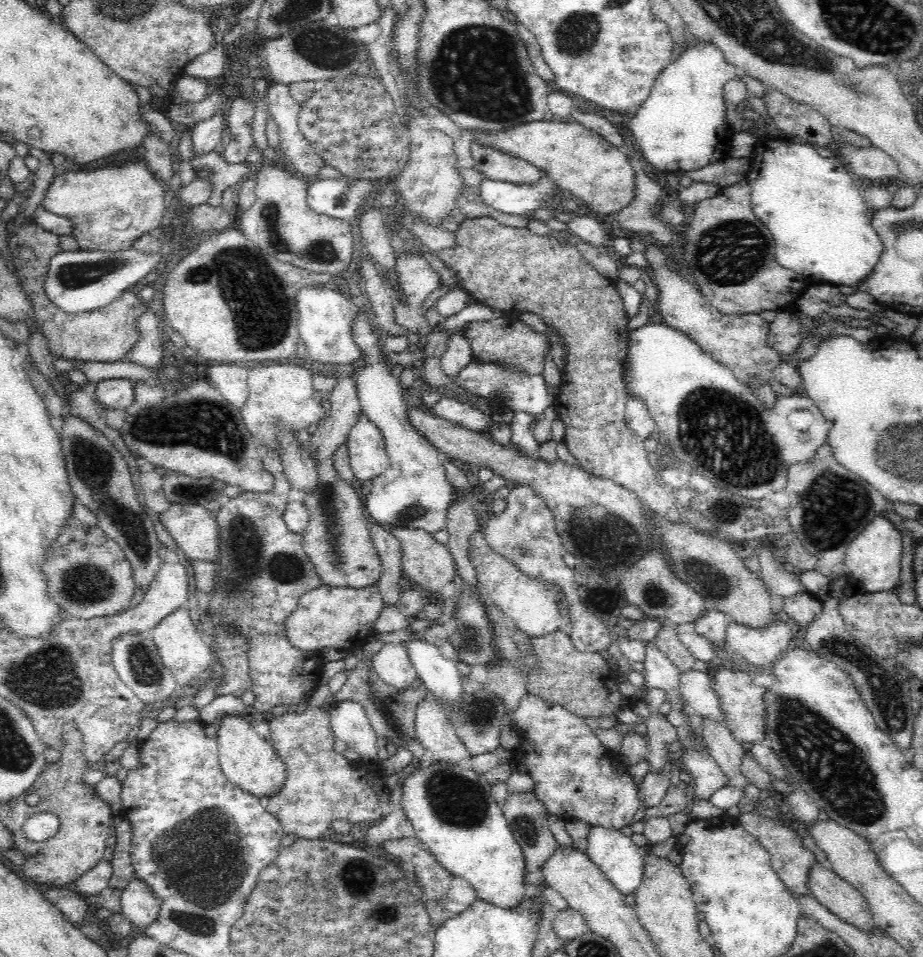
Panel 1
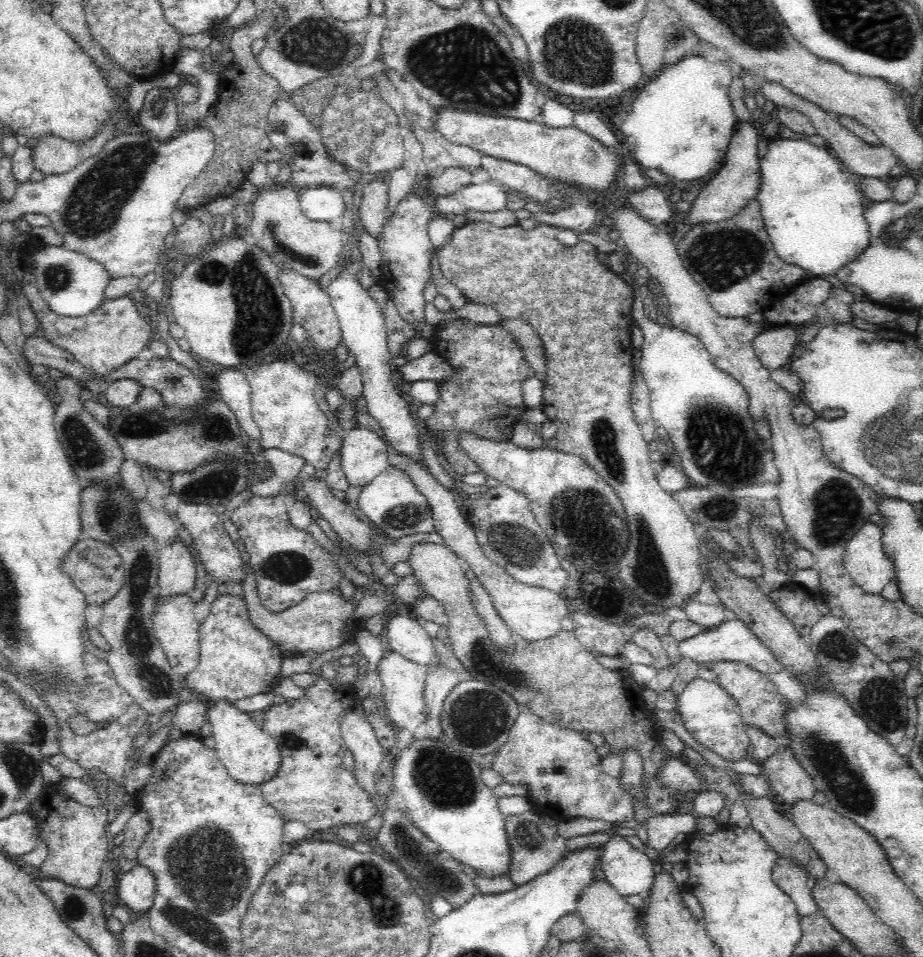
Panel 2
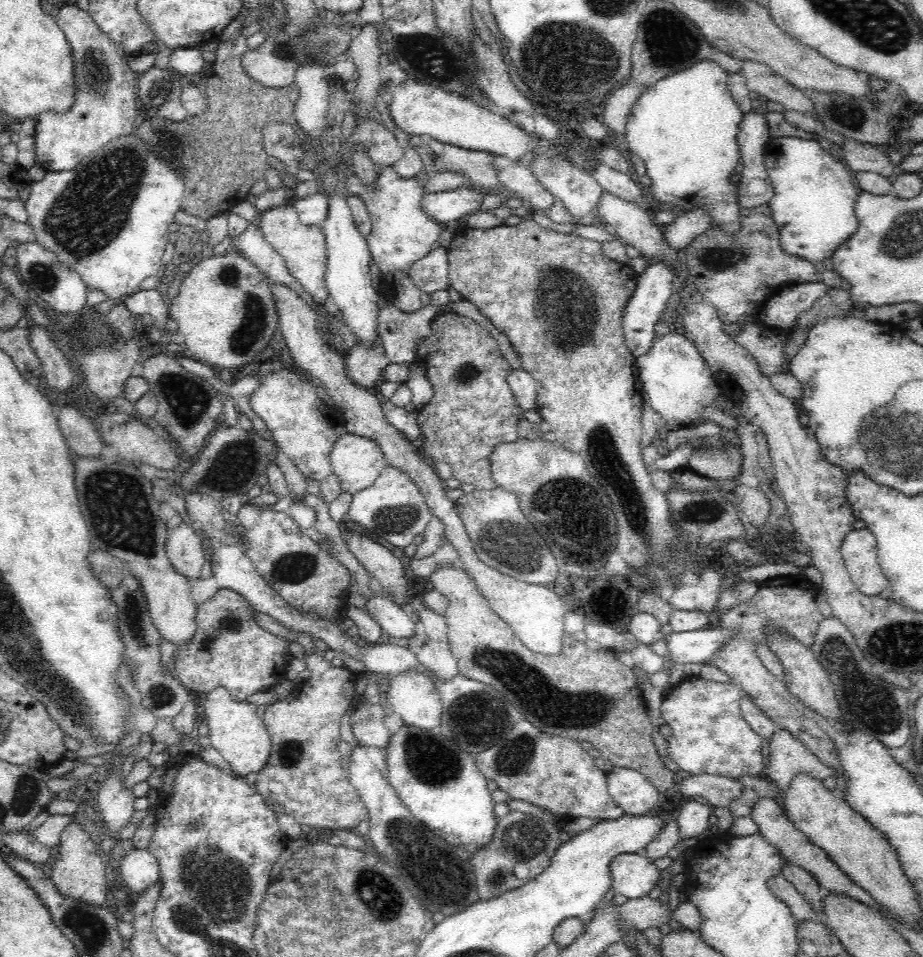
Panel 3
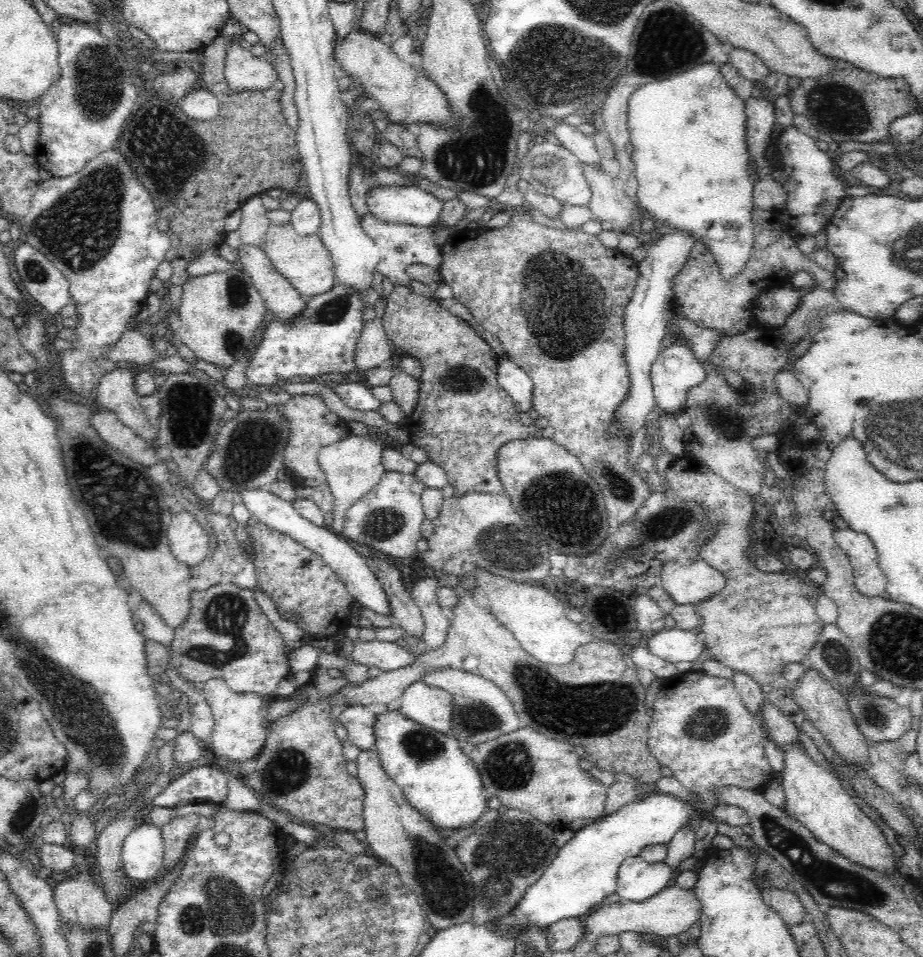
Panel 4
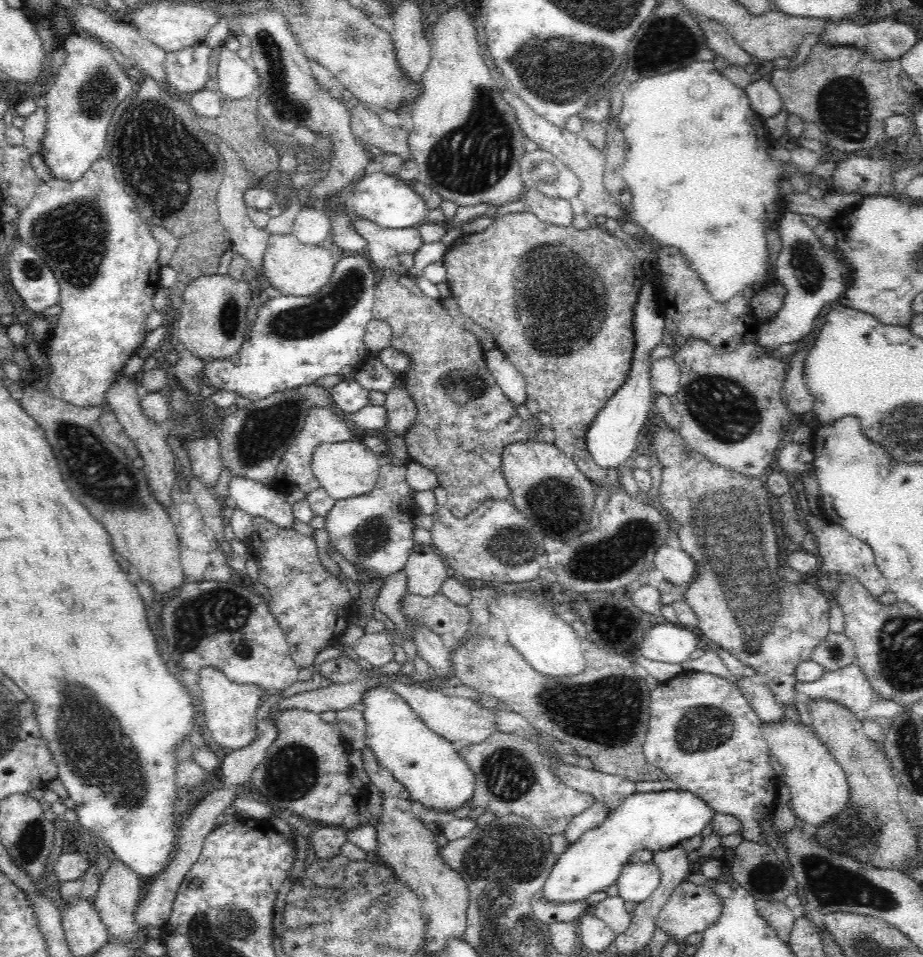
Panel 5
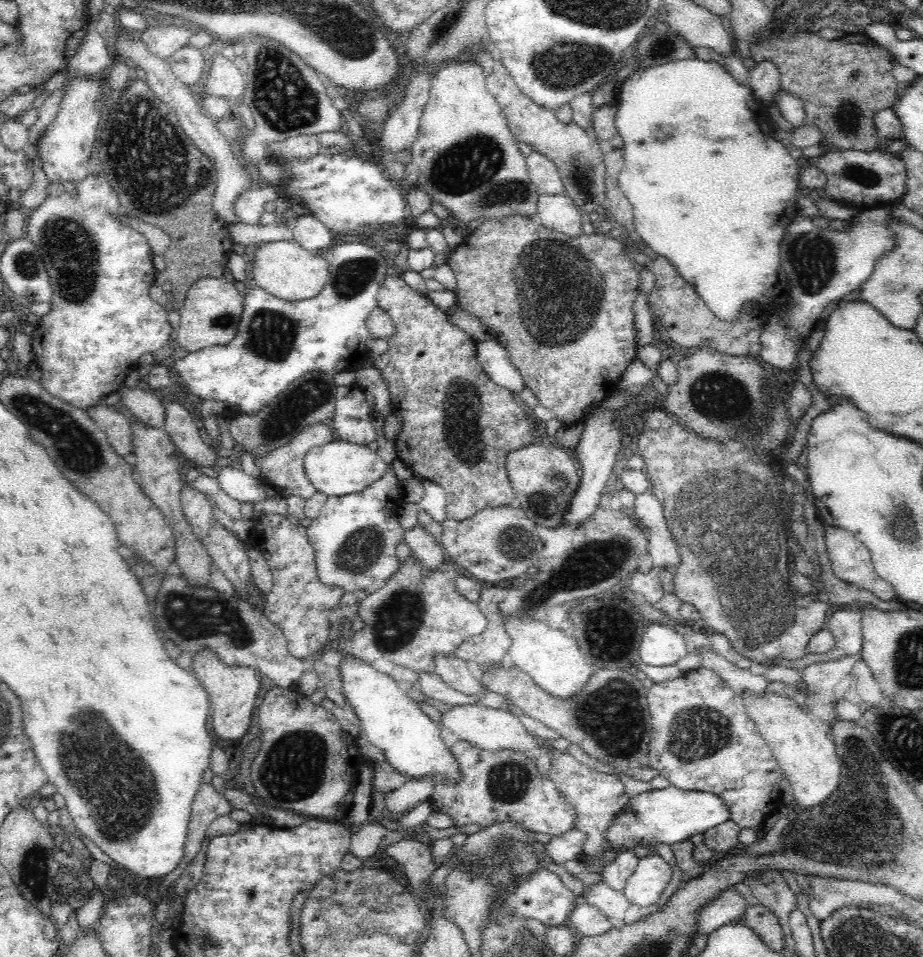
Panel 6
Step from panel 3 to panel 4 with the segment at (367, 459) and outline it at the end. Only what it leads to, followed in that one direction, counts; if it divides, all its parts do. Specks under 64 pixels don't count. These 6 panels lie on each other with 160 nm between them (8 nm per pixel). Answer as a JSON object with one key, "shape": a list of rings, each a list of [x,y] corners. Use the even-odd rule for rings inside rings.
{"shape":[[[349,435],[344,440],[338,440],[335,444],[320,448],[317,462],[325,475],[325,483],[331,491],[333,502],[334,520],[331,531],[336,536],[342,536],[344,530],[345,513],[357,500],[379,484],[384,475],[381,462],[384,443],[370,436]]]}

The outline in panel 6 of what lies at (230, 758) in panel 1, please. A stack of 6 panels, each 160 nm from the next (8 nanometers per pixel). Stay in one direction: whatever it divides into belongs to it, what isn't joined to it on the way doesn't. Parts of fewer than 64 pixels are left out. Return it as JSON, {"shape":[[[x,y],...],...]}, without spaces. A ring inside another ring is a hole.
{"shape":[[[207,646],[194,652],[192,656],[192,672],[208,693],[214,734],[218,738],[240,739],[250,727],[252,708],[260,688],[261,675],[250,666],[224,664],[216,651]]]}

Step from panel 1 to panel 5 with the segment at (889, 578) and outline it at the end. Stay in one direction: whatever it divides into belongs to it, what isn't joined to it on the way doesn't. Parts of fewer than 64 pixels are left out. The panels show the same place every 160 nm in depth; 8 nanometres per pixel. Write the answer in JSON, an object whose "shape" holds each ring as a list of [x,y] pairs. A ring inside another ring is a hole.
{"shape":[[[812,513],[808,514],[806,523],[818,541],[819,546],[816,554],[819,557],[819,566],[822,570],[856,578],[873,597],[889,591],[888,583],[876,566],[872,549],[868,543],[856,540],[842,526],[826,521],[823,517],[813,515]]]}

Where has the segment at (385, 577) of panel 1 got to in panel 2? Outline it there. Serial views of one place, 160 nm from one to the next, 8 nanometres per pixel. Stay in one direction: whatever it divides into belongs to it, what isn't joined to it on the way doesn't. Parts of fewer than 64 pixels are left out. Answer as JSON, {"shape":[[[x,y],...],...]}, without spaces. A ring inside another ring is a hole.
{"shape":[[[435,531],[403,536],[398,539],[398,542],[394,542],[394,544],[384,543],[381,545],[381,556],[383,556],[383,562],[385,562],[387,569],[390,570],[392,566],[394,566],[396,562],[400,562],[400,560],[408,562],[414,545],[428,543],[445,545],[444,539],[442,539]]]}

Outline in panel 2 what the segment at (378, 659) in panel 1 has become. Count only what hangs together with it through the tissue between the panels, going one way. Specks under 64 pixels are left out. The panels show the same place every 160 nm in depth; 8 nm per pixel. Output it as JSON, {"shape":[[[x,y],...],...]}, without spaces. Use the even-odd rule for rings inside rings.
{"shape":[[[387,651],[379,660],[377,669],[380,681],[382,681],[383,713],[386,714],[391,725],[396,730],[406,728],[413,733],[415,739],[427,737],[432,732],[432,728],[424,725],[429,713],[425,700],[423,700],[426,668],[394,651]]]}

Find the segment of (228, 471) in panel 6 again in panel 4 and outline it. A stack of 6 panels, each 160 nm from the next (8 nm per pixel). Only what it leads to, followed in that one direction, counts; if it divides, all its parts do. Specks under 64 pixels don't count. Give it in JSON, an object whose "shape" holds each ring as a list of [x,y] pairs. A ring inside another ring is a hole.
{"shape":[[[268,488],[242,490],[240,494],[236,495],[236,498],[237,501],[244,503],[251,517],[256,518],[272,530],[280,531],[280,533],[292,537],[296,542],[303,544],[322,558],[330,568],[333,568],[340,581],[346,586],[348,593],[357,602],[368,606],[370,610],[374,610],[378,614],[391,613],[385,591],[382,589],[381,583],[377,580],[377,576],[372,568],[368,565],[367,559],[352,549],[343,536],[336,536],[336,533],[333,533],[331,530],[329,532],[325,527],[315,526],[296,512],[293,502],[282,500],[282,498],[276,496]]]}

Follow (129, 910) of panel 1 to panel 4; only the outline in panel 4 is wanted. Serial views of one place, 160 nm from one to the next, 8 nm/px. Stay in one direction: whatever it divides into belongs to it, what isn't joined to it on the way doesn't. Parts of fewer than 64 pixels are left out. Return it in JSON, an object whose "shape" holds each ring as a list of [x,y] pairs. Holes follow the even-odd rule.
{"shape":[[[143,822],[124,838],[122,860],[125,873],[134,880],[151,880],[163,872],[164,841],[161,828]]]}

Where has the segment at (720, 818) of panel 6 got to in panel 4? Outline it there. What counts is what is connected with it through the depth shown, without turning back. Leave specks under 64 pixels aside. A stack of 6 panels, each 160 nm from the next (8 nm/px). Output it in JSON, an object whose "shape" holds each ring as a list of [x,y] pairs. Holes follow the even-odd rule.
{"shape":[[[650,790],[640,800],[626,802],[624,806],[613,812],[610,816],[590,821],[580,830],[575,831],[575,836],[557,852],[552,864],[544,871],[544,874],[528,888],[527,893],[519,900],[519,903],[511,910],[511,913],[501,918],[501,922],[508,927],[516,927],[518,930],[526,930],[527,927],[540,927],[545,929],[559,920],[565,918],[577,918],[596,906],[601,900],[612,894],[617,889],[617,874],[620,865],[630,857],[640,854],[648,845],[662,844],[666,846],[678,831],[686,828],[696,828],[701,812],[692,804],[674,795]]]}

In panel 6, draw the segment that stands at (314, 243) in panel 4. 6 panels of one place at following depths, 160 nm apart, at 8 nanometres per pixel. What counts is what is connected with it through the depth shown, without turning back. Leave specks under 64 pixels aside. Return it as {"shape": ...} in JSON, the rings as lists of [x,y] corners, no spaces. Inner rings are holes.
{"shape":[[[295,240],[263,243],[254,249],[256,260],[252,264],[252,279],[254,279],[256,287],[263,288],[266,292],[269,292],[272,296],[276,296],[280,300],[296,302],[311,299],[317,294],[320,294],[320,291],[329,279],[329,257],[313,256],[312,252],[301,248],[300,244]]]}

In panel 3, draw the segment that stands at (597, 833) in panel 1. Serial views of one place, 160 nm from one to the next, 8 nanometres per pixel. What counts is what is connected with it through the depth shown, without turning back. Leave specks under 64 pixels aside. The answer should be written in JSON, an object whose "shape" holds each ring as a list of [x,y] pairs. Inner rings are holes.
{"shape":[[[643,853],[619,854],[610,863],[611,891],[626,898],[639,899],[658,886],[660,869]]]}

